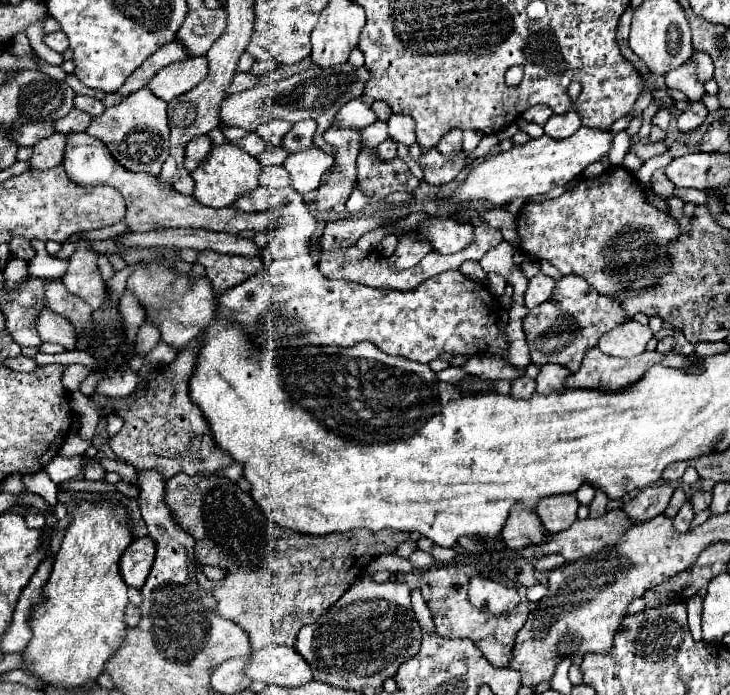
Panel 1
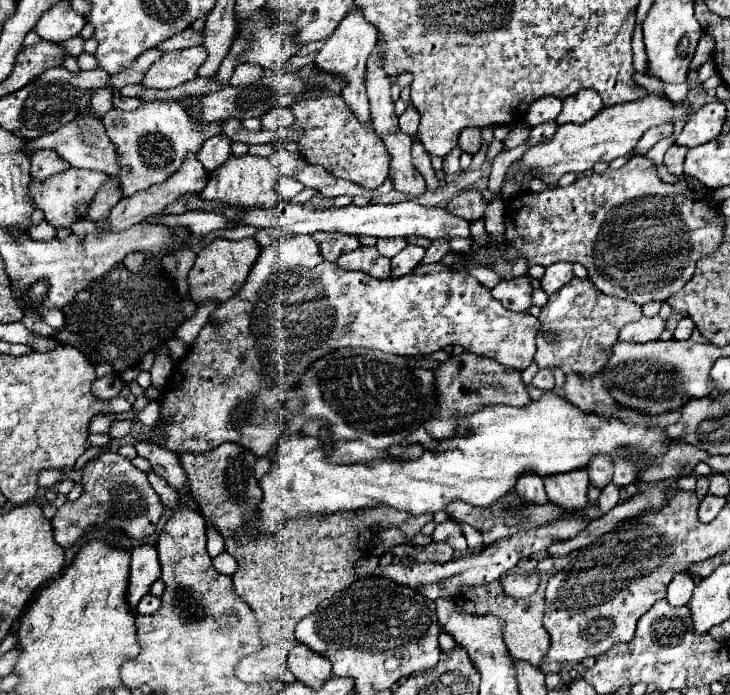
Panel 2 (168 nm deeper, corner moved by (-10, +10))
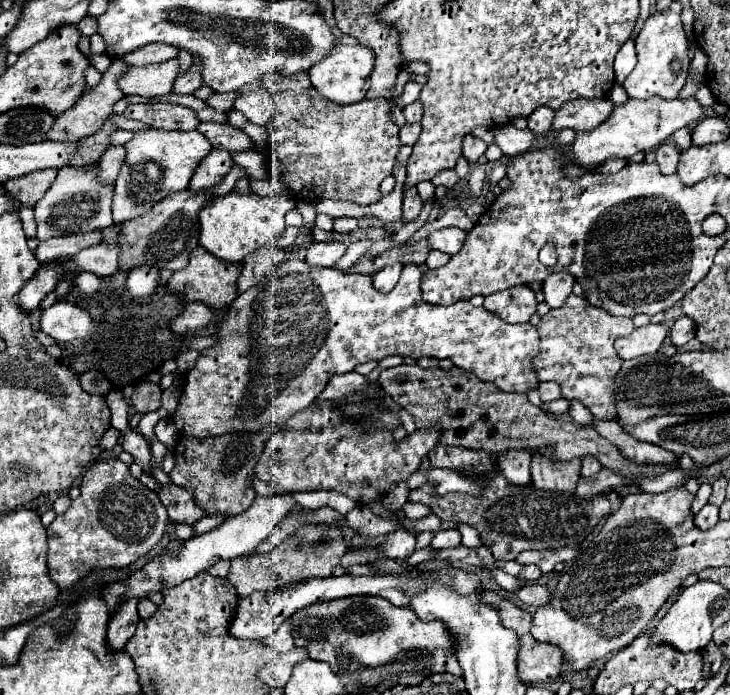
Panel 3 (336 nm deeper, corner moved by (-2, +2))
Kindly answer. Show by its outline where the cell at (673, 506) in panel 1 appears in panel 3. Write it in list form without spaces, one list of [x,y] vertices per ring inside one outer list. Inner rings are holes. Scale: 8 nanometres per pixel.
[[[703,482],[703,484],[699,486],[699,490],[697,490],[697,494],[695,494],[695,500],[693,500],[693,504],[691,504],[691,512],[697,514],[697,512],[707,504],[709,496],[711,496],[711,484],[709,484],[709,482]]]

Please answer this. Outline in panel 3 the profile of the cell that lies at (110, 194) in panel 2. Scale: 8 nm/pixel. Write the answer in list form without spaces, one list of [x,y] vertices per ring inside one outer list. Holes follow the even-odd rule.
[[[113,146],[109,148],[103,158],[99,160],[99,172],[97,172],[97,180],[101,184],[115,184],[117,174],[121,170],[121,164],[125,162],[125,148],[123,146]]]

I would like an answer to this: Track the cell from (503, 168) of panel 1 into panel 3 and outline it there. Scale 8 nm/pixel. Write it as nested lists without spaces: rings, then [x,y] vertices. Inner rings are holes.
[[[655,96],[655,98],[647,98],[647,100],[629,100],[623,106],[615,106],[615,110],[611,112],[607,122],[599,124],[597,128],[593,128],[589,132],[577,132],[575,140],[569,148],[567,160],[571,164],[577,164],[577,166],[589,170],[589,168],[605,164],[609,158],[631,158],[637,152],[647,152],[647,150],[659,146],[675,130],[699,120],[701,112],[703,112],[703,108],[695,98],[665,100],[665,98]]]

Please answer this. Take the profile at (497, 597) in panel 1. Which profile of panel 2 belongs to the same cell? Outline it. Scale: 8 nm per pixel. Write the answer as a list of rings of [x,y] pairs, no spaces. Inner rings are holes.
[[[511,572],[507,576],[501,578],[501,584],[505,588],[505,592],[513,598],[525,598],[531,596],[537,586],[539,586],[539,572],[531,572],[531,574],[521,574],[521,572]]]

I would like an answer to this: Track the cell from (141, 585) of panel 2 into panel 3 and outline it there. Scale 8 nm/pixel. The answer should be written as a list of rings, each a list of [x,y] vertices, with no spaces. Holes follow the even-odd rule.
[[[127,600],[119,612],[115,612],[107,626],[107,644],[111,650],[121,650],[125,642],[133,636],[137,628],[139,616],[137,616],[137,600]]]

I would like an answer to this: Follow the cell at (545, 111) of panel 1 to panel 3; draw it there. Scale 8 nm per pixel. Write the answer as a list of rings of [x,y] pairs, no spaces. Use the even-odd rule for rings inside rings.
[[[537,108],[537,110],[527,118],[529,128],[531,128],[537,136],[547,134],[547,132],[551,130],[553,114],[555,114],[555,110],[551,110],[551,108]]]

